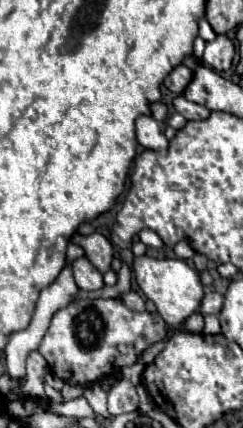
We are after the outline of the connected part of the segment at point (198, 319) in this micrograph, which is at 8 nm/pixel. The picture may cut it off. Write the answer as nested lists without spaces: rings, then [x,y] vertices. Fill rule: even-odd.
[[[192,314],[186,322],[184,322],[184,326],[180,326],[178,330],[186,330],[186,332],[194,332],[194,334],[200,334],[202,332],[202,328],[204,328],[204,320],[202,320],[202,314]]]

